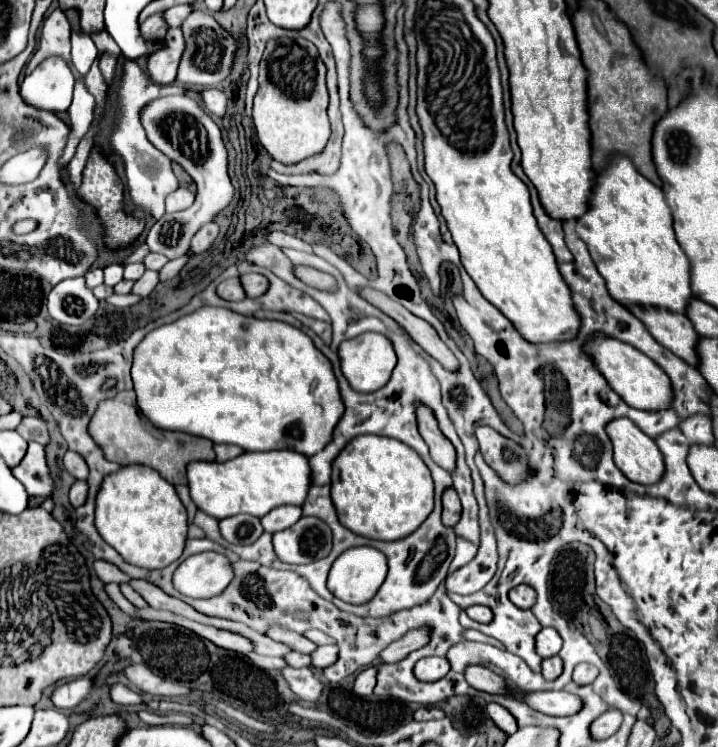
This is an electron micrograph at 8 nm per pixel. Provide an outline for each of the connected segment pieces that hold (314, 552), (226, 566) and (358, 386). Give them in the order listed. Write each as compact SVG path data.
M302 516L292 528L274 534L274 550L286 564L308 564L330 554L332 532L320 518Z
M202 552L186 558L174 572L174 586L190 598L222 594L234 578L232 562L218 552Z
M364 332L352 340L344 340L338 348L338 356L344 376L348 378L350 386L358 392L374 392L382 388L396 366L396 352L392 348L392 342L384 334L376 332Z

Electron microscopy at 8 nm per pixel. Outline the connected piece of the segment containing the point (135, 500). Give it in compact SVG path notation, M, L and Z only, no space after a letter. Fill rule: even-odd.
M136 464L104 478L96 498L96 528L128 564L158 570L182 556L188 536L188 514L172 484L156 470Z

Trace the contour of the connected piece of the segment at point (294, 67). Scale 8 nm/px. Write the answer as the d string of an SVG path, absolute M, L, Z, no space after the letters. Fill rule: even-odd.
M278 38L266 44L262 62L260 62L260 86L254 96L254 126L260 144L268 150L268 154L282 162L282 164L298 164L310 156L320 154L326 148L330 138L330 124L328 124L328 90L326 90L326 66L318 56L318 50L312 42L304 38Z

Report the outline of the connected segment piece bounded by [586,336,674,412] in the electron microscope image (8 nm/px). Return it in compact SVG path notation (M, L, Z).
M594 336L592 342L586 344L586 350L594 358L596 368L604 374L604 378L608 380L612 390L620 398L624 398L624 402L628 406L638 408L638 410L648 410L648 412L668 410L668 406L672 406L674 390L670 386L668 374L656 362L652 362L646 354L636 350L634 346L624 344L620 340L614 340L614 338L606 338L606 336L596 338Z

